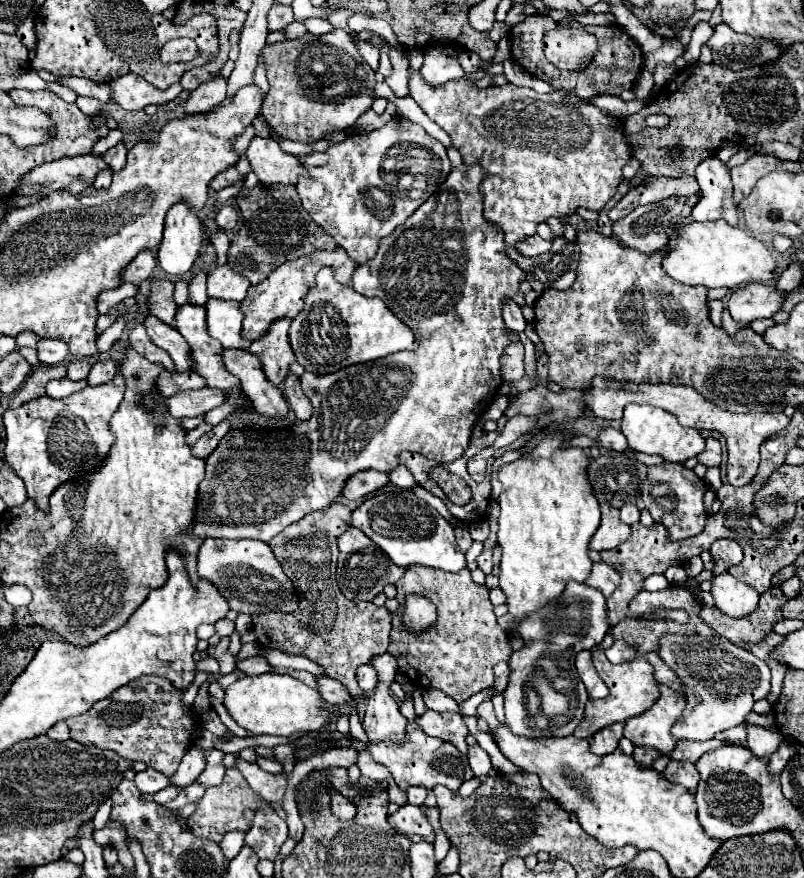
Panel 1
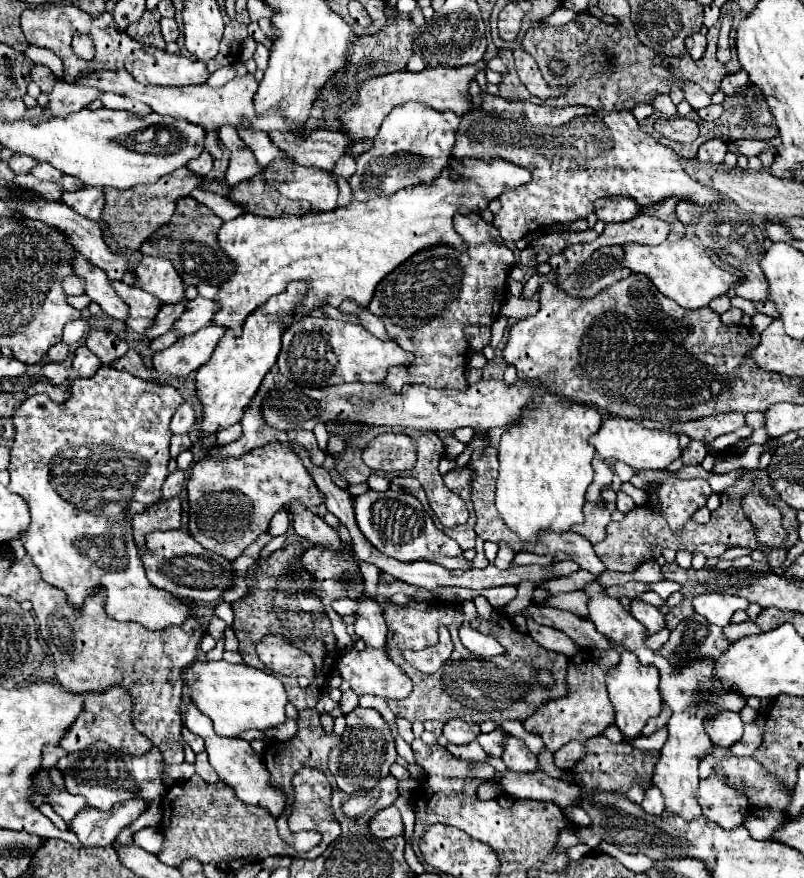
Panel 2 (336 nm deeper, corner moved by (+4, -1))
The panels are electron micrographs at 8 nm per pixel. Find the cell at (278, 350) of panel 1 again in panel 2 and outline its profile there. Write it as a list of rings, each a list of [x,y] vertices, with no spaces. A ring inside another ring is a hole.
[[[268,373],[258,389],[258,393],[254,395],[252,403],[248,405],[248,409],[244,411],[244,417],[240,421],[242,425],[242,435],[240,439],[236,439],[234,443],[228,443],[228,445],[216,445],[210,455],[216,455],[216,457],[240,457],[244,455],[246,451],[252,451],[256,447],[264,447],[268,443],[274,443],[274,441],[280,441],[280,443],[286,443],[288,437],[284,431],[278,431],[274,427],[270,427],[264,417],[262,417],[262,401],[266,397],[266,393],[270,391],[270,385],[274,385],[274,373]]]

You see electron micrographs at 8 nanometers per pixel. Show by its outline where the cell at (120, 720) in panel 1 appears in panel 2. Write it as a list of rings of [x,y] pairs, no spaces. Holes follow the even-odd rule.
[[[112,685],[106,693],[92,693],[86,699],[84,711],[80,713],[80,719],[76,719],[76,723],[70,727],[68,735],[64,735],[64,739],[60,741],[60,747],[64,747],[64,751],[72,753],[72,751],[84,751],[90,747],[90,743],[96,741],[104,741],[110,747],[118,749],[124,755],[144,755],[152,749],[152,741],[146,739],[146,735],[142,735],[134,723],[132,723],[132,693],[128,689],[124,689],[122,685]]]

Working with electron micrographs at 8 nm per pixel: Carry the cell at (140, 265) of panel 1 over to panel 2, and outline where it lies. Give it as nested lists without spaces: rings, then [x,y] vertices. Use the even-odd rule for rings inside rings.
[[[68,275],[64,279],[64,293],[66,295],[82,295],[84,293],[84,279],[78,275]]]

